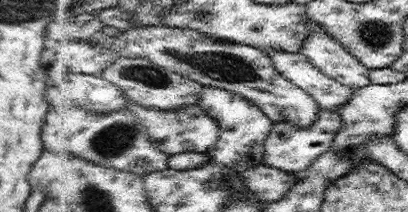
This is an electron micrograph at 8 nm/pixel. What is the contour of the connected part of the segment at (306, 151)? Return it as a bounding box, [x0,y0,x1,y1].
[267,109,343,173]

